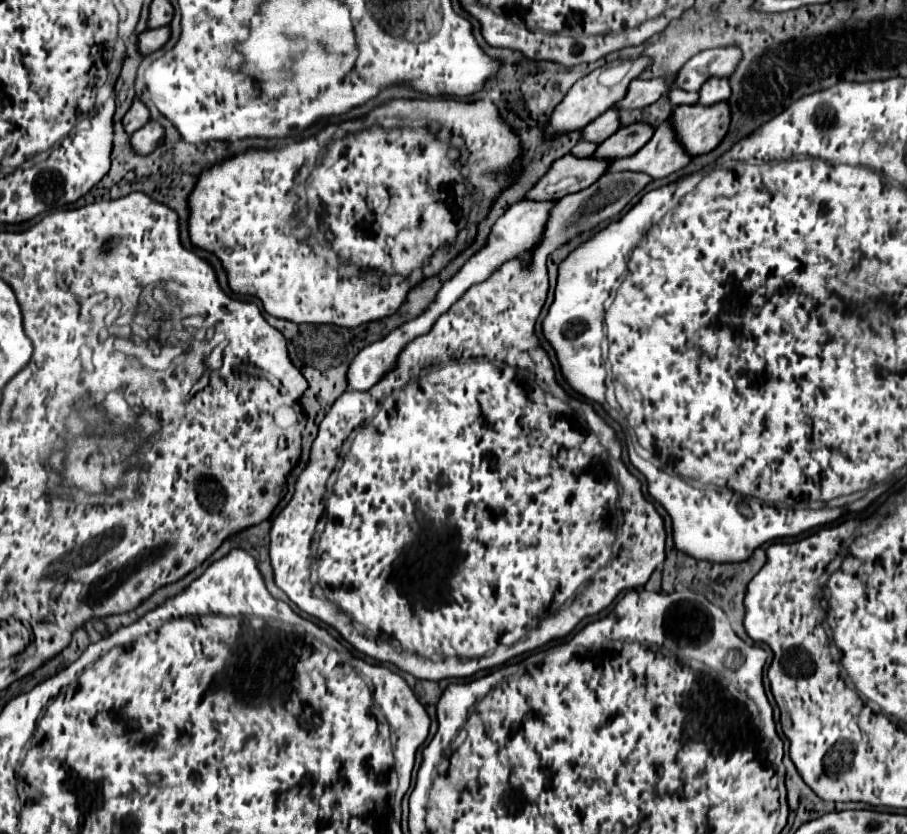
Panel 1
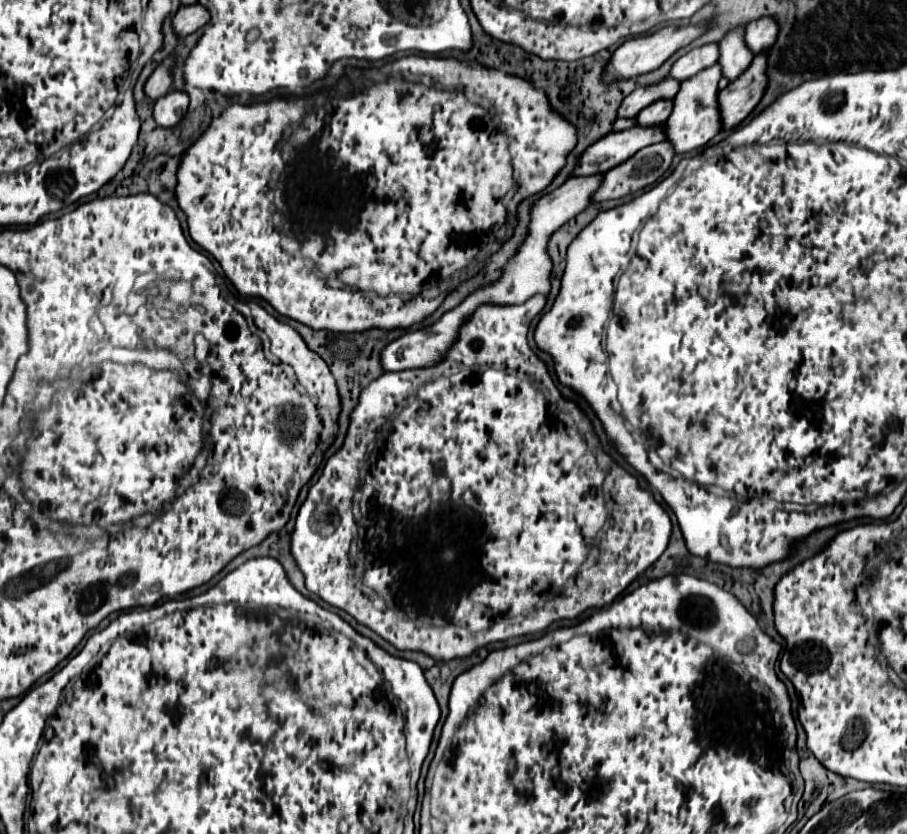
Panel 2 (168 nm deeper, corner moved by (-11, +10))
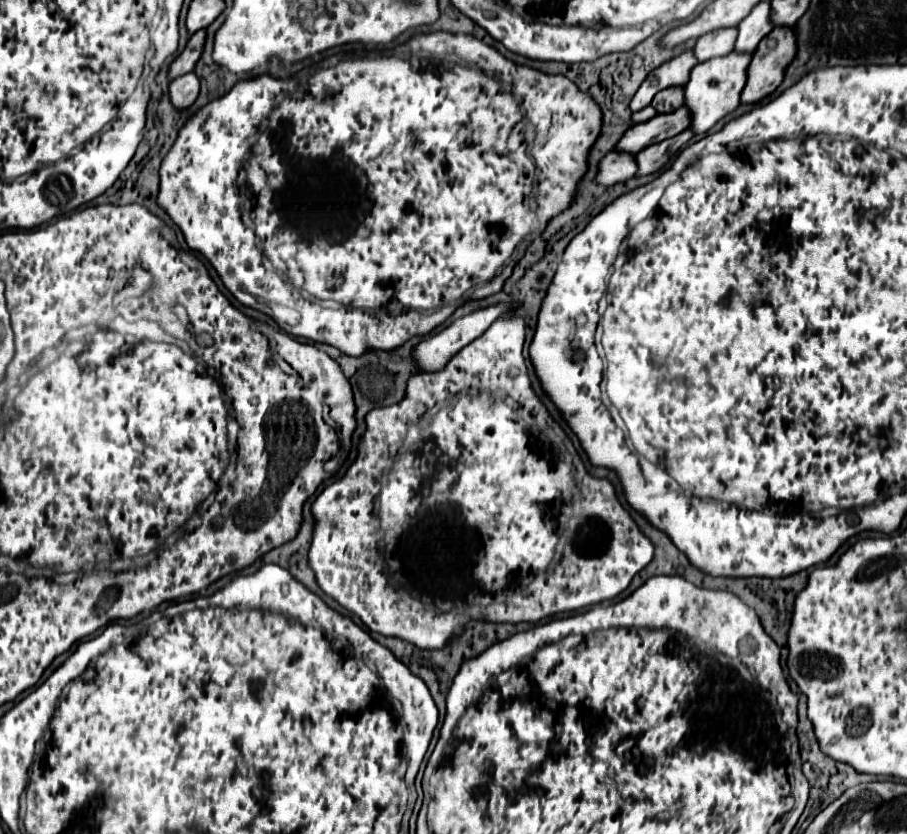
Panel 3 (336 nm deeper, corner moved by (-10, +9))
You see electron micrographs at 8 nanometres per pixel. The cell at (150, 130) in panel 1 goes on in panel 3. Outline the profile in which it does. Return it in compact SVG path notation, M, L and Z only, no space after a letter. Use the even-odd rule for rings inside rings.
M187 73L175 81L171 81L169 85L169 97L171 97L171 105L175 105L179 111L189 109L193 105L193 101L199 95L199 79L195 73Z

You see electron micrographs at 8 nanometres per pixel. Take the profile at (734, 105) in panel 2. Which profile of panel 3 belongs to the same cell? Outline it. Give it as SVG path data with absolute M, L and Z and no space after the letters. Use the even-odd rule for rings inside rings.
M775 27L757 45L747 69L747 85L741 103L751 105L773 93L783 81L783 71L795 57L795 33L789 27Z

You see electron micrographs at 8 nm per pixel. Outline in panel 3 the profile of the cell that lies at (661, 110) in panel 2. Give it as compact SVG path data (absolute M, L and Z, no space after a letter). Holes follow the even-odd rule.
M669 87L659 91L653 97L651 107L655 107L657 113L671 113L683 105L683 87Z

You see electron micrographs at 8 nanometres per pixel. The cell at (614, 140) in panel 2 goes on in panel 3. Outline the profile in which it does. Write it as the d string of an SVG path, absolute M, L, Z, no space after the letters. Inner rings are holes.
M681 107L673 113L655 115L653 119L649 119L645 123L633 125L633 129L629 129L619 139L619 145L615 145L615 151L637 155L641 149L645 149L653 143L659 143L663 139L669 139L669 137L683 133L689 127L689 121L691 119L689 119L685 107Z

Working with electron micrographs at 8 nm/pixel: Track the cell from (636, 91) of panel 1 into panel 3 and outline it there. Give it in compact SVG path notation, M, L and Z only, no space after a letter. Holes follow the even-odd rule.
M731 27L731 29L717 29L717 31L711 31L703 37L697 39L697 45L693 49L695 53L695 59L699 63L711 59L711 57L721 57L721 55L727 55L733 51L733 45L735 45L735 37L737 37L737 29Z

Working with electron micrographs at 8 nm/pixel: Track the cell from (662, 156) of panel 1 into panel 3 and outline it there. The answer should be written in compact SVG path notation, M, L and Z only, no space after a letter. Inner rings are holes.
M729 53L723 57L709 59L705 63L699 63L691 69L689 81L683 87L685 101L683 107L691 115L691 131L693 135L705 135L717 121L721 121L725 115L735 111L739 107L739 95L747 81L747 65L751 61L751 55L741 53Z

